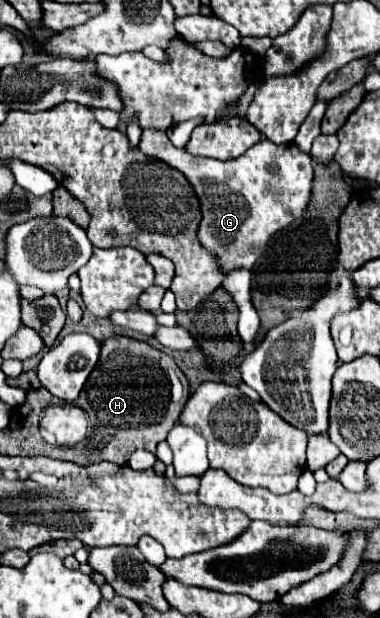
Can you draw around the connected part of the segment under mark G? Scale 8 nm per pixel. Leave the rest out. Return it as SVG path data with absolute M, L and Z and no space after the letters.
M143 132L139 144L145 156L157 158L179 170L193 186L203 214L197 236L201 246L217 258L221 272L233 268L251 270L265 252L269 240L300 218L310 201L314 178L312 159L293 142L273 144L265 138L239 158L227 162L199 158L187 150L179 150L165 132Z

